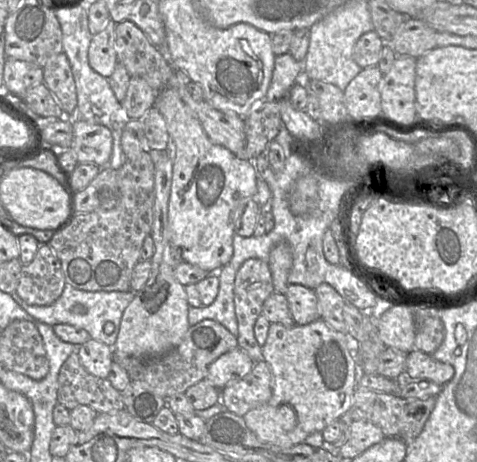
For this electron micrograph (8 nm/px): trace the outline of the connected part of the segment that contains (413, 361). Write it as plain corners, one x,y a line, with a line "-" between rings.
413,349
407,355
406,376
412,379
426,379
444,385
455,373
454,367
435,359
432,355

